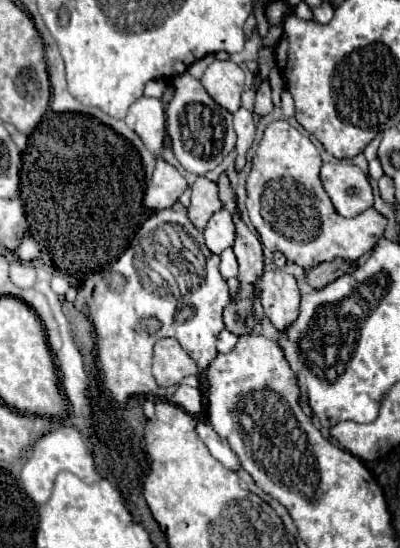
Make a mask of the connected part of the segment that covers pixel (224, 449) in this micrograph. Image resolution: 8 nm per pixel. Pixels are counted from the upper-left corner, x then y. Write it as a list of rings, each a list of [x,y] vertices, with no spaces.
[[[199,422],[199,424],[197,424],[197,432],[199,432],[199,438],[207,444],[211,456],[217,458],[225,468],[229,468],[229,470],[233,470],[233,472],[243,470],[243,466],[241,466],[241,462],[239,462],[239,456],[231,450],[229,442],[223,440],[217,432],[213,432],[213,428],[211,428],[209,424]]]

